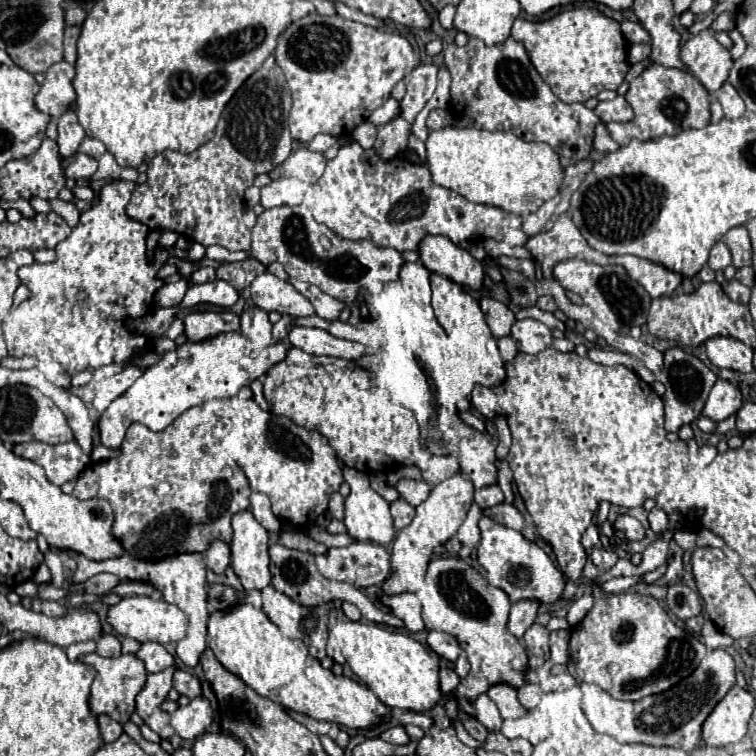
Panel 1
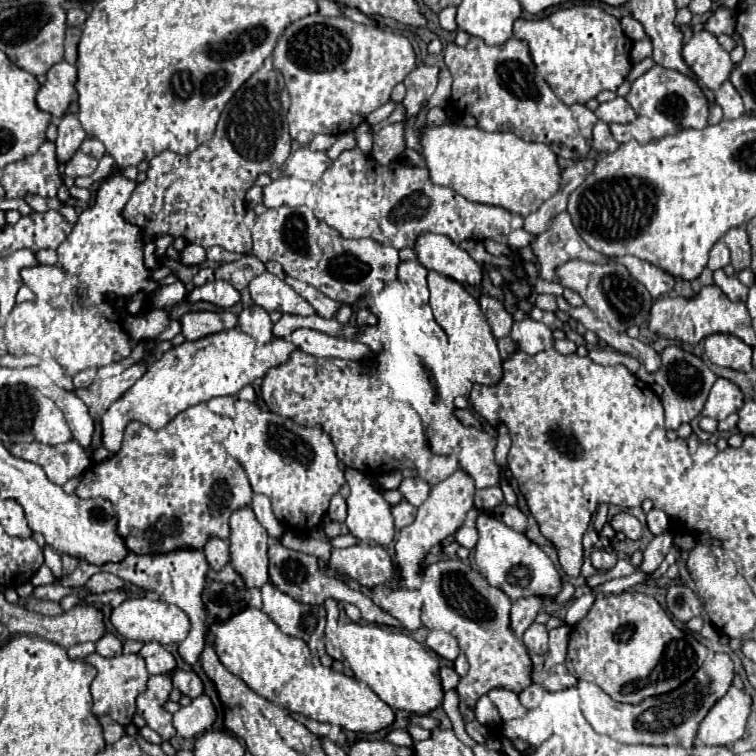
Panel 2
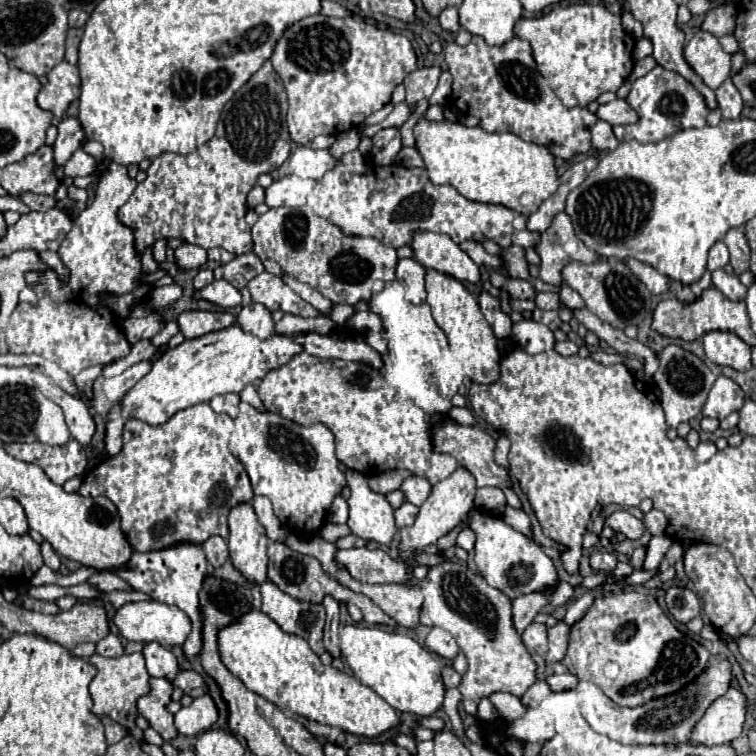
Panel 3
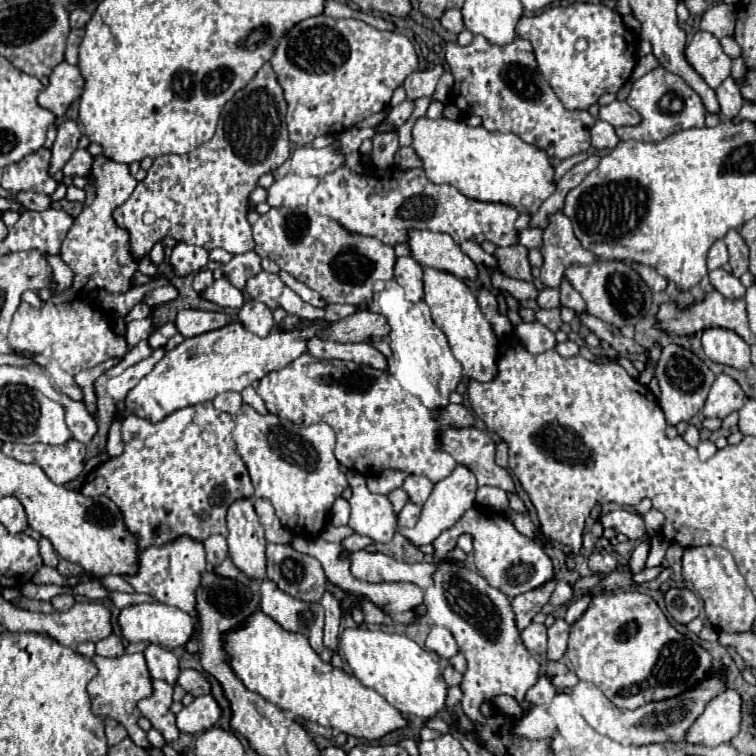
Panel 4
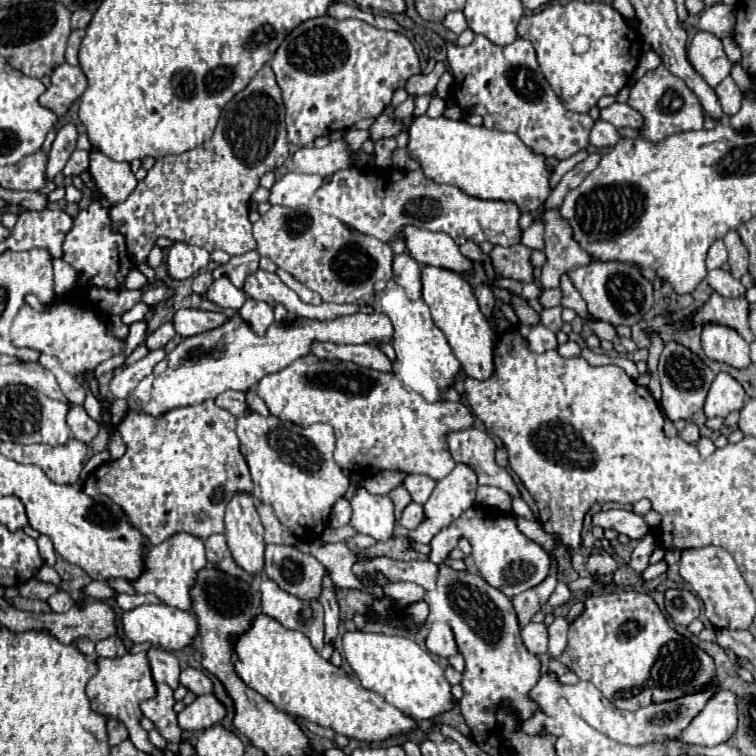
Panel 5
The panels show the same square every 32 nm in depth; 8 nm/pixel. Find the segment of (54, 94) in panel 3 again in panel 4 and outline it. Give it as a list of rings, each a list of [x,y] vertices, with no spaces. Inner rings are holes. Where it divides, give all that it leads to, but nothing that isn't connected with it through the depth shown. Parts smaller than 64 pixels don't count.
[[[62,62],[52,70],[50,84],[38,96],[38,104],[54,112],[58,118],[62,118],[68,106],[76,98],[80,98],[82,92],[84,92],[84,78],[80,74],[80,68],[68,62]]]

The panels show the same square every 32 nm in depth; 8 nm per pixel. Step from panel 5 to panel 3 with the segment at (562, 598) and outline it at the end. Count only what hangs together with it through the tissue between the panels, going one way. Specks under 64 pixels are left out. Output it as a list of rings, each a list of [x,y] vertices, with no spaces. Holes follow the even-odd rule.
[[[560,582],[558,588],[552,592],[552,598],[550,598],[550,604],[554,606],[564,606],[572,600],[574,596],[574,588],[568,584],[568,582]]]

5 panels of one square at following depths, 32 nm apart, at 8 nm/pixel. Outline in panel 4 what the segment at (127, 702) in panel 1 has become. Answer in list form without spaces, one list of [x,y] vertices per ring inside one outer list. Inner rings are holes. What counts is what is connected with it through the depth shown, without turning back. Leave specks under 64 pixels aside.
[[[142,652],[138,654],[124,654],[120,658],[104,658],[94,656],[94,664],[98,666],[98,674],[88,684],[88,696],[92,700],[92,712],[98,716],[110,716],[116,722],[124,724],[132,742],[144,750],[150,750],[150,742],[146,740],[146,732],[138,726],[140,710],[138,702],[152,696],[152,678],[146,666],[146,658]]]

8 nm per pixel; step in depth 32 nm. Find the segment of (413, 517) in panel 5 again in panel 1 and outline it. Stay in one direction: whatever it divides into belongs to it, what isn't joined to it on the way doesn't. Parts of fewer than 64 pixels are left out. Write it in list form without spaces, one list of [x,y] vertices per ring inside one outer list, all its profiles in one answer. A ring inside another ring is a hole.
[[[404,498],[396,500],[390,504],[390,510],[392,510],[392,518],[394,518],[394,526],[408,526],[412,522],[412,514],[414,514],[414,506],[410,506]]]

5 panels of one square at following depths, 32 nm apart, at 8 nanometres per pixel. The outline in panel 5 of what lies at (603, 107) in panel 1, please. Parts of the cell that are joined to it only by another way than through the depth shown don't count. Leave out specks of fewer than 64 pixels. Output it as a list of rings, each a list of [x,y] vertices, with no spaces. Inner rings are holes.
[[[614,102],[612,106],[600,110],[600,118],[614,124],[616,128],[632,128],[642,132],[642,126],[644,126],[644,118],[634,108],[620,102]]]

